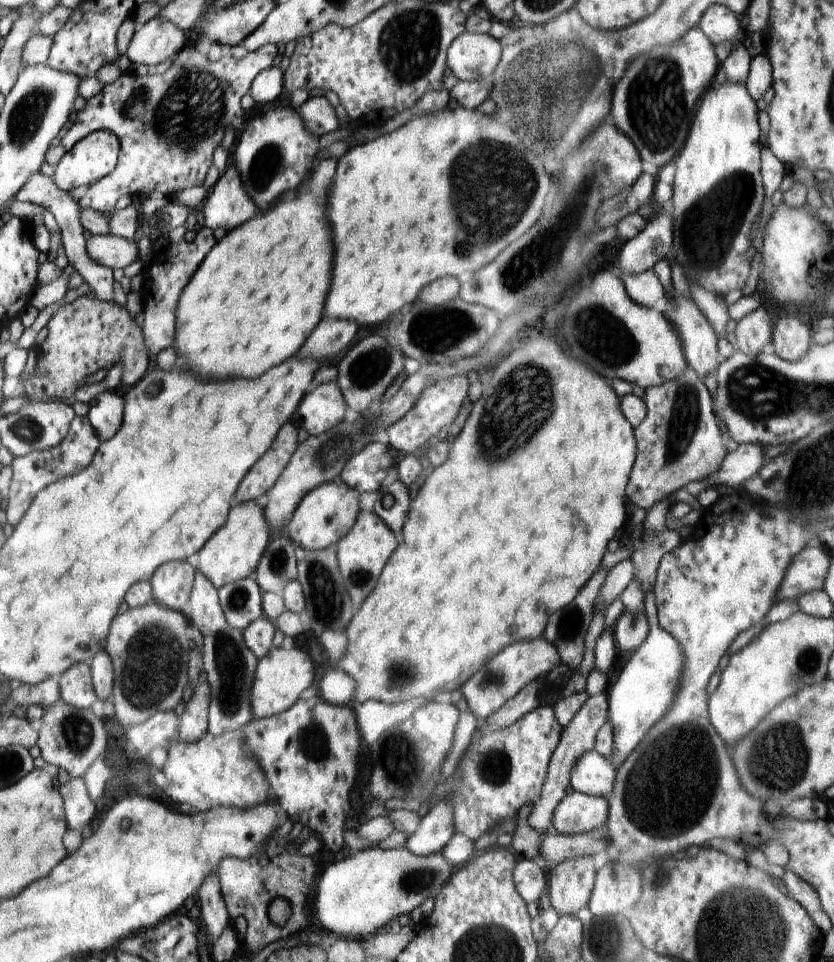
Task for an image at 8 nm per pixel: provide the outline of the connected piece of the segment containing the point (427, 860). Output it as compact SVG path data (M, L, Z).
M358 846L346 858L324 869L316 890L316 916L320 924L340 937L368 938L390 920L409 914L426 898L434 897L451 880L453 864L442 854L418 856L405 847L380 849Z

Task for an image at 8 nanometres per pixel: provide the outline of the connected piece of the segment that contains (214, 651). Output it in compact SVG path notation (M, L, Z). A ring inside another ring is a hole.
M196 575L188 611L193 624L198 626L203 636L202 662L211 686L207 733L220 736L226 731L238 731L254 716L251 711L251 699L252 686L258 671L258 657L248 648L243 631L228 624L223 607L219 603L219 589L207 576Z

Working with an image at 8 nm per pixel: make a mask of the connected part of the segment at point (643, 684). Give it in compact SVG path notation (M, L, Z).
M653 589L645 592L645 615L649 631L644 642L626 658L616 682L607 691L609 720L613 726L615 754L612 764L618 768L634 751L644 735L670 712L677 694L681 692L685 654L683 646L659 624Z

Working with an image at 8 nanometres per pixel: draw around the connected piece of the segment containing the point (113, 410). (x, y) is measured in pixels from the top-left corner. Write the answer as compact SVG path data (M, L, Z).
M113 390L104 391L95 400L96 404L90 406L87 417L103 442L110 440L121 429L125 402Z

